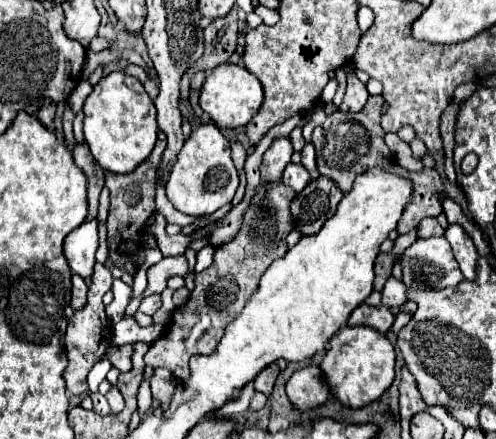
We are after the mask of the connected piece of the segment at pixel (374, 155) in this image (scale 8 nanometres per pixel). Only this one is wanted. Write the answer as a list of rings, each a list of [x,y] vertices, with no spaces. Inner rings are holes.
[[[370,96],[366,106],[356,114],[342,114],[334,112],[326,118],[324,124],[316,126],[312,132],[312,144],[316,144],[316,160],[318,160],[318,172],[322,176],[328,176],[336,180],[336,184],[348,192],[354,178],[370,168],[376,166],[390,166],[394,164],[392,154],[384,142],[384,130],[380,126],[380,108],[384,98],[382,96]]]

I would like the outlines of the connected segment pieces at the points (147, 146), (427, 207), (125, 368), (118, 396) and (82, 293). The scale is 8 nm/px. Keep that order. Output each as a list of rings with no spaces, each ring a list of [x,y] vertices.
[[[110,72],[94,86],[84,102],[84,138],[94,160],[106,172],[132,172],[152,152],[156,132],[156,108],[140,80],[134,76]]]
[[[426,168],[420,174],[414,174],[414,198],[404,210],[404,216],[398,222],[398,232],[406,234],[418,226],[426,216],[442,214],[442,200],[446,198],[444,182],[440,174],[432,168]]]
[[[126,344],[126,346],[120,346],[116,352],[110,352],[108,360],[120,372],[130,372],[132,370],[132,354],[134,354],[134,344]]]
[[[110,388],[110,392],[106,394],[108,402],[110,402],[110,408],[112,408],[112,414],[120,412],[124,408],[124,398],[122,398],[122,392],[118,388]]]
[[[72,274],[72,308],[80,310],[80,306],[84,306],[88,294],[88,286],[84,284],[84,280],[78,274]]]

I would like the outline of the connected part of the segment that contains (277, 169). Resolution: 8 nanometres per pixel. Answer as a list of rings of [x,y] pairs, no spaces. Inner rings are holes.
[[[276,138],[272,142],[272,146],[264,152],[262,164],[260,164],[260,174],[264,182],[280,182],[282,180],[282,172],[286,168],[286,164],[290,162],[292,156],[292,144],[290,138]]]

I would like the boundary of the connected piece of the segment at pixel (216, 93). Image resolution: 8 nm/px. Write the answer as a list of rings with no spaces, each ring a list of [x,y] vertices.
[[[220,64],[216,66],[204,80],[200,90],[200,108],[212,118],[212,122],[220,128],[238,128],[246,126],[252,116],[262,106],[262,86],[260,82],[238,64]]]

